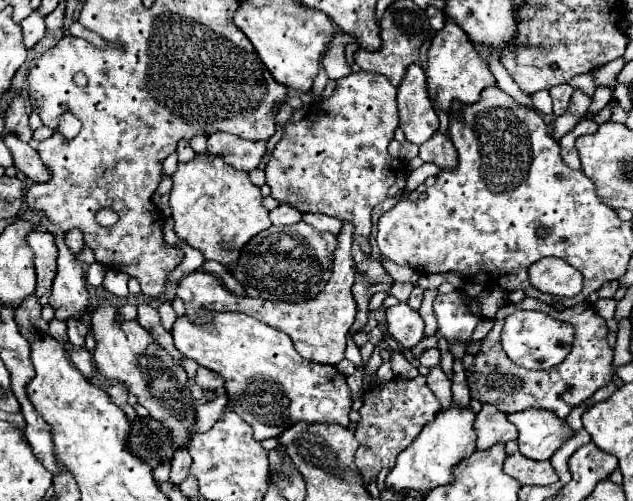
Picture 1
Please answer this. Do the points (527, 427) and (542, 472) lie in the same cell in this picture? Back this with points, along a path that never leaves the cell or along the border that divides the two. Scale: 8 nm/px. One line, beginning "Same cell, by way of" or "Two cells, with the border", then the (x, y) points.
Two cells, with the border (516, 441), (518, 443), (518, 448), (522, 456), (526, 456), (526, 458), (529, 458), (530, 460), (537, 461), (546, 461), (550, 459)

